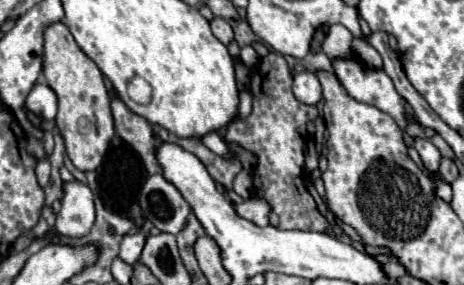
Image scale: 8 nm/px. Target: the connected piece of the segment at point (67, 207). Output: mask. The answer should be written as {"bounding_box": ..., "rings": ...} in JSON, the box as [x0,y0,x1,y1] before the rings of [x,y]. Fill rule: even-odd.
{"bounding_box":[56,181,94,237],"rings":[[[74,181],[64,183],[62,209],[56,219],[56,231],[70,237],[88,235],[94,225],[94,199],[88,185]]]}

